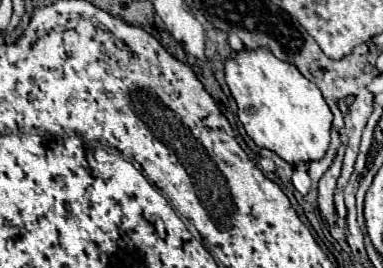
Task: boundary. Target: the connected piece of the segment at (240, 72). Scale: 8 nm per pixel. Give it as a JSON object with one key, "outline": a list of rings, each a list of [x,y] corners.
{"outline":[[[265,47],[241,49],[225,59],[225,81],[247,135],[259,147],[271,149],[291,165],[297,165],[297,161],[317,161],[325,155],[333,113],[317,85],[305,79],[293,63],[277,59]]]}

